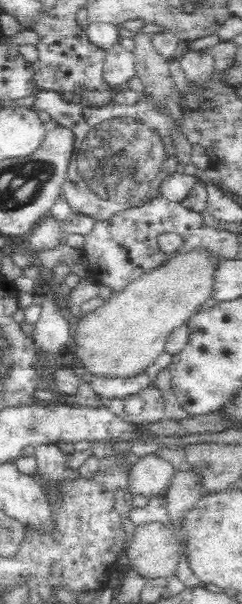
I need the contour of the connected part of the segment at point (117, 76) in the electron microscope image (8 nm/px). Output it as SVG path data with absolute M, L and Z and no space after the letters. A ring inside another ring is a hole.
M120 43L106 49L106 63L104 65L105 80L110 85L124 88L126 83L137 75L137 58Z

